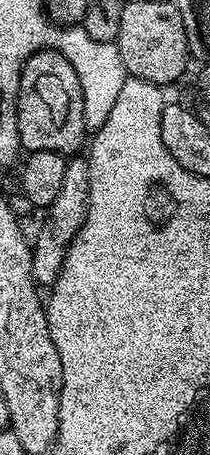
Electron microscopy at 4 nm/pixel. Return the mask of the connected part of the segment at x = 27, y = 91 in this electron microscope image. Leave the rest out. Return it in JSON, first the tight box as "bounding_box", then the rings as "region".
{"bounding_box":[16,49,87,158],"region":[[[45,49],[27,58],[21,71],[16,101],[17,129],[26,153],[51,150],[69,158],[82,151],[87,140],[83,90],[79,86],[79,74],[75,74],[71,62],[67,62],[63,54]]]}

